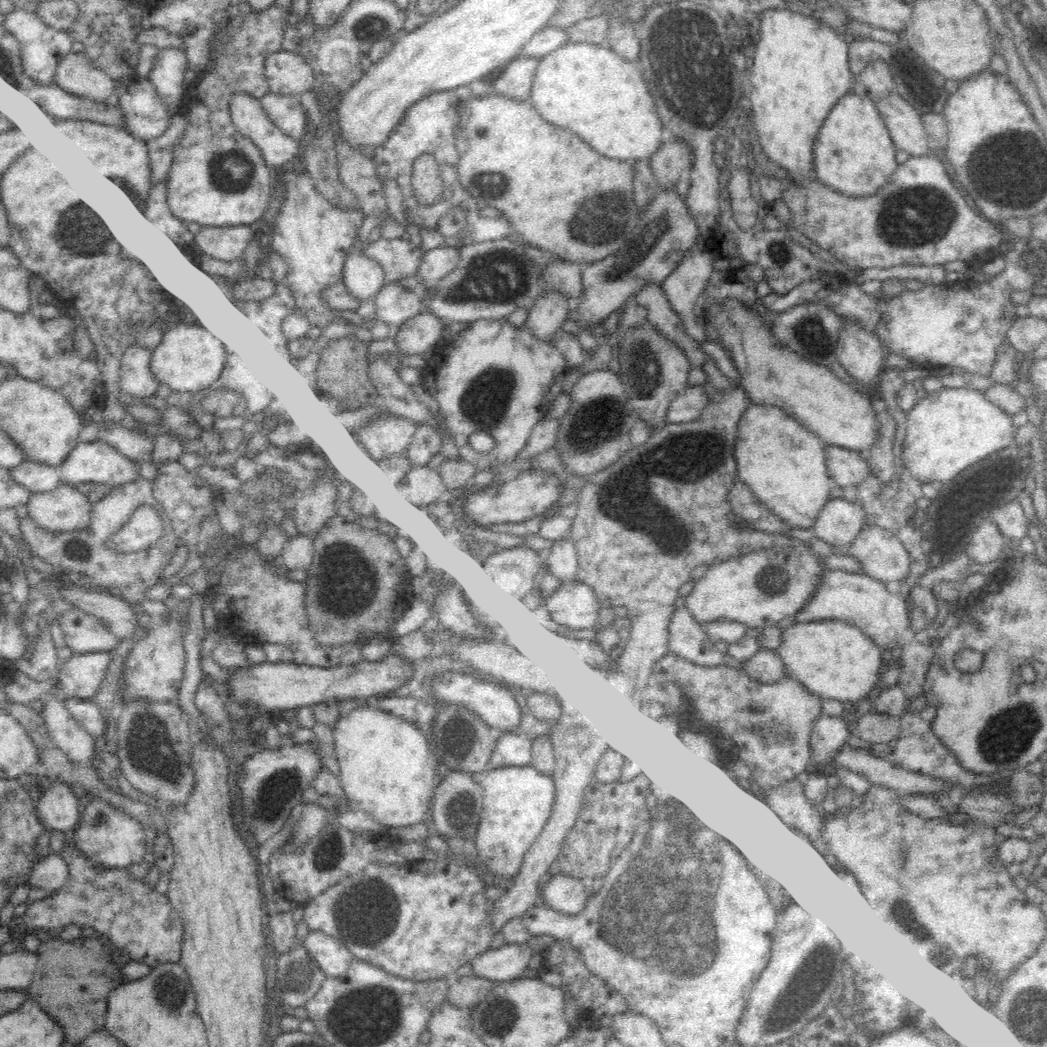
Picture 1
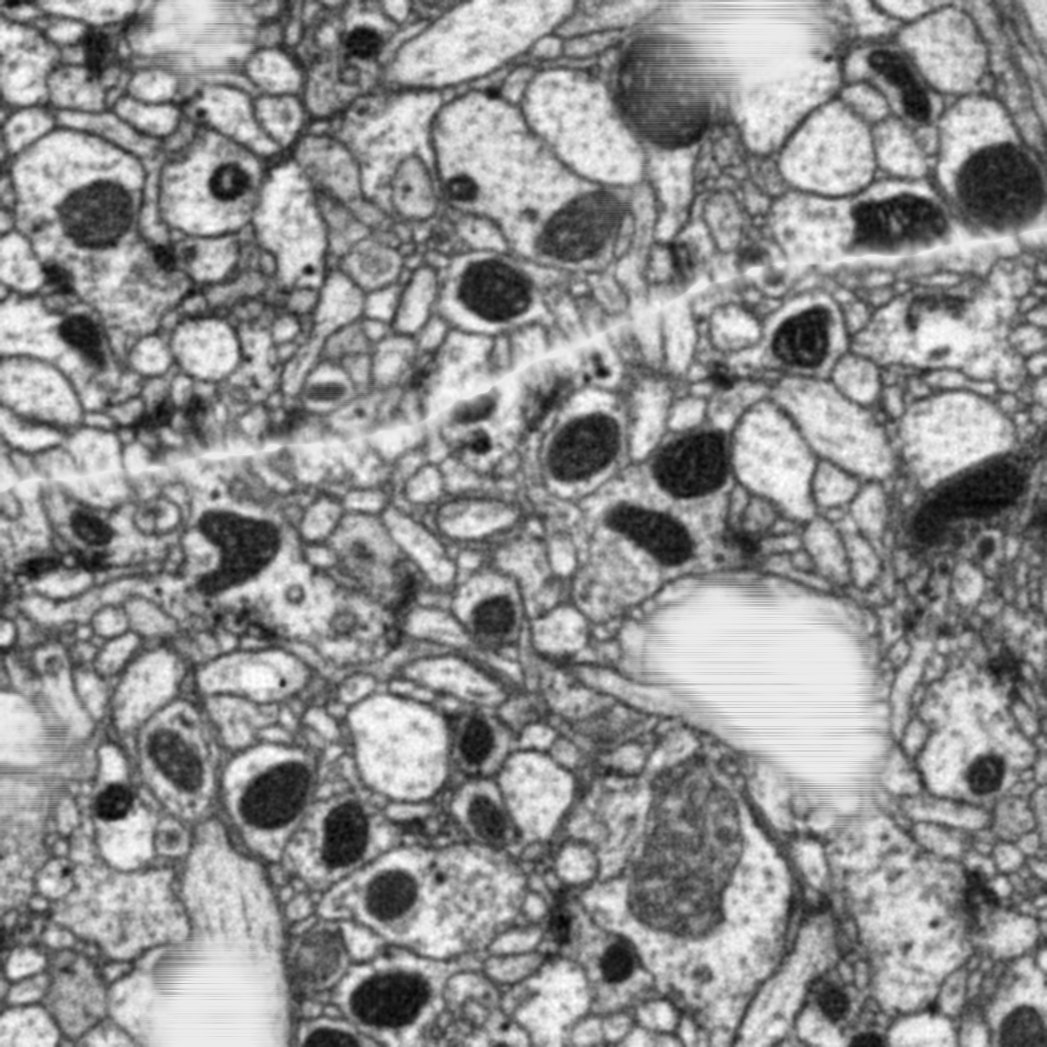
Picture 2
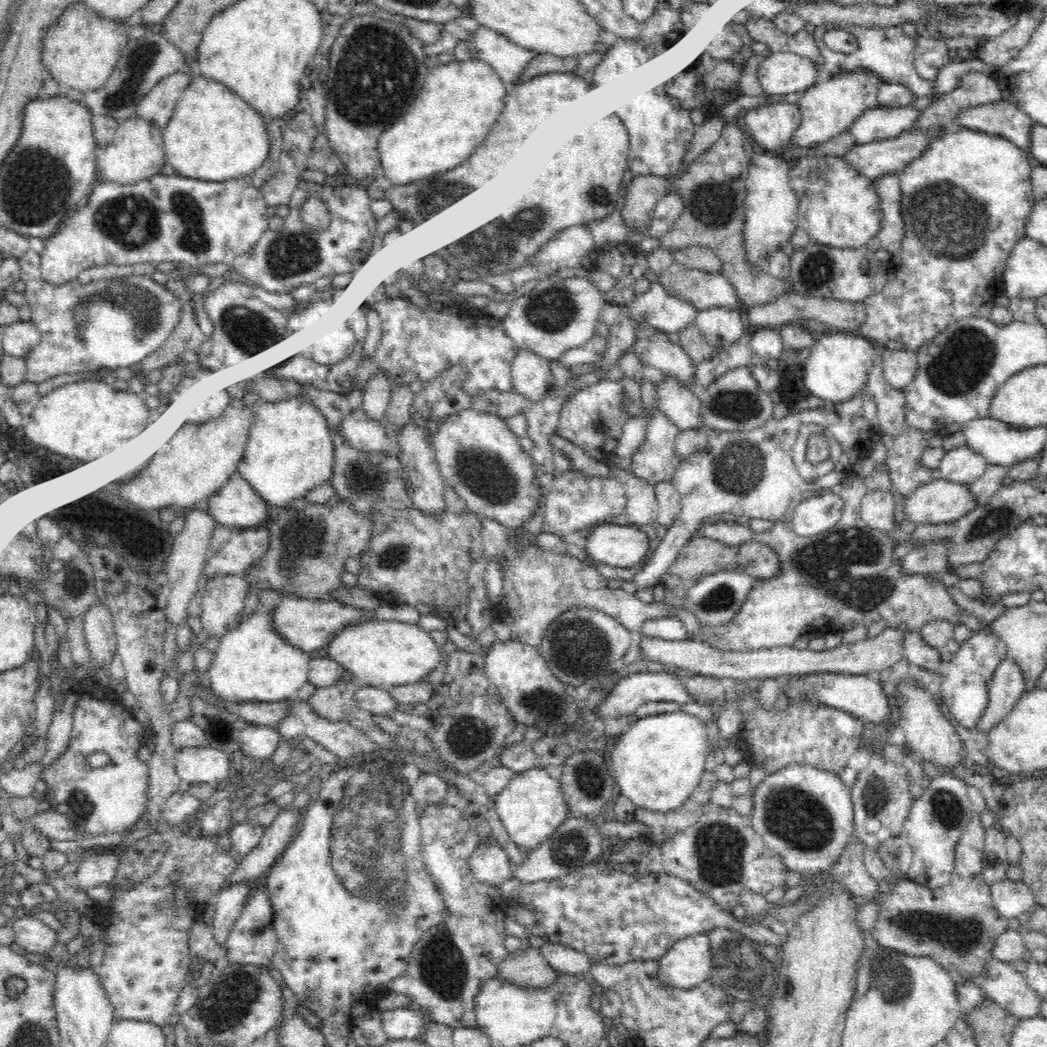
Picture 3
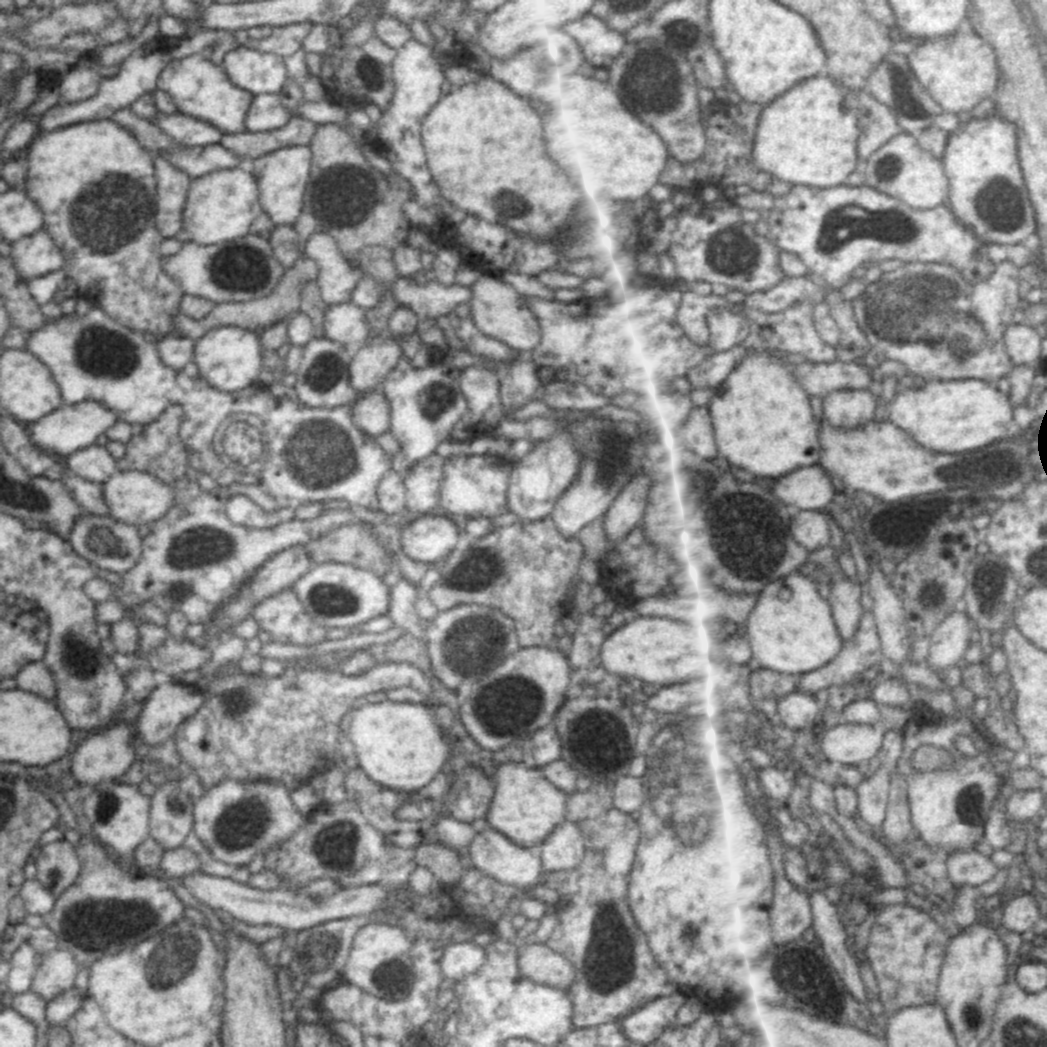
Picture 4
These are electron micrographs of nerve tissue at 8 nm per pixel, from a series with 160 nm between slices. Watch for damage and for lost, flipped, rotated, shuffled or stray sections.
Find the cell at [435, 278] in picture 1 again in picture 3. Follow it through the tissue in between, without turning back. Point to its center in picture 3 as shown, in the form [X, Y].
[652, 348]

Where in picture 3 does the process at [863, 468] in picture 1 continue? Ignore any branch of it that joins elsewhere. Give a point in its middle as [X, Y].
[236, 506]

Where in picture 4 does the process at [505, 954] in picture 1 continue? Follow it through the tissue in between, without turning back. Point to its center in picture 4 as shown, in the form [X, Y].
[461, 959]

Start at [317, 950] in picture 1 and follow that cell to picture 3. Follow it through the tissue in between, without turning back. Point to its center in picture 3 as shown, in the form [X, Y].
[685, 965]

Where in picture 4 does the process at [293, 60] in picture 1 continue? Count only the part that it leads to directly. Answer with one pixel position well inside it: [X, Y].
[260, 73]

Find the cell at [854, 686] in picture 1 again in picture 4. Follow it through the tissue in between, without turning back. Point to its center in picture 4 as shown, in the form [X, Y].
[796, 636]

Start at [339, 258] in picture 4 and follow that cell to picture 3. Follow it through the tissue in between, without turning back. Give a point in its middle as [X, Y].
[711, 291]

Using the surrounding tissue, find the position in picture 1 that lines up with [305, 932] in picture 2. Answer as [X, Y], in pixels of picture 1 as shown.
[287, 946]

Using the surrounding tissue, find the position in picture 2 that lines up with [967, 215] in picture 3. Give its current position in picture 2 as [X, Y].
[81, 206]

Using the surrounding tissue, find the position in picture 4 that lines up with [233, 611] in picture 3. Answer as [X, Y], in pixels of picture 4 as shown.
[823, 587]

